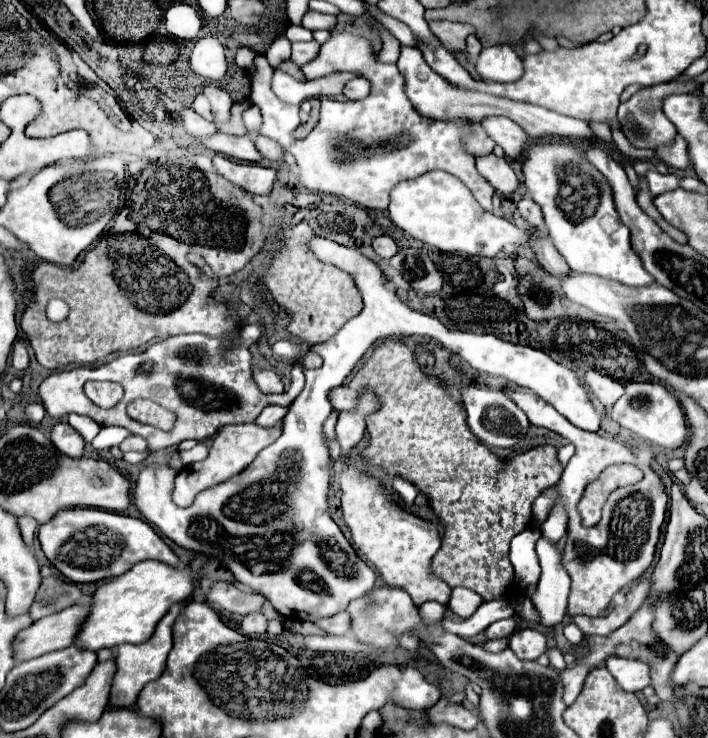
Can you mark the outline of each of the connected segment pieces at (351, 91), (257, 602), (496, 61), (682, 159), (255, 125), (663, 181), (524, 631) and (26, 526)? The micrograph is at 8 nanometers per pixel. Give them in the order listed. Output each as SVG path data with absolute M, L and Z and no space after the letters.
M356 78L356 80L350 80L344 88L344 96L348 100L362 100L370 94L370 82L366 78Z
M216 582L212 586L212 590L206 594L206 598L208 598L208 604L212 604L214 608L236 612L236 614L242 614L242 616L246 616L250 612L258 612L260 606L262 606L260 596L246 594L230 582Z
M508 44L484 48L476 62L476 70L484 80L492 82L516 82L524 74L522 58Z
M676 134L674 142L672 142L670 146L660 146L660 148L656 148L656 154L658 154L658 158L660 158L664 164L668 164L668 166L672 166L672 168L686 170L686 168L690 166L690 160L688 160L688 154L686 154L686 140L684 140L680 134Z
M252 104L252 106L250 106L242 116L244 116L244 126L246 126L248 134L250 134L250 136L254 136L254 134L256 134L256 130L260 128L260 124L262 124L260 108L258 108L256 104Z
M648 170L646 174L646 184L652 196L658 196L662 192L678 188L678 178L674 174L658 174L656 170Z
M524 626L510 636L508 646L522 660L536 660L542 652L546 652L546 638L538 628Z
M22 516L22 518L18 520L18 524L20 524L20 530L22 530L24 542L26 542L26 544L32 544L34 534L36 534L36 526L38 526L38 522L36 522L34 518L30 518L30 516Z

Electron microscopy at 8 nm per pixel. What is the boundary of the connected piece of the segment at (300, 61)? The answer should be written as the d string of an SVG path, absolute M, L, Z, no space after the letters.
M312 42L312 44L292 44L292 60L298 66L304 66L306 62L310 62L320 50L320 44Z

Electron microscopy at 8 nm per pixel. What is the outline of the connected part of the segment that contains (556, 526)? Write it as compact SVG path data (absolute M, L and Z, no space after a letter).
M558 504L558 506L552 508L548 520L542 524L540 530L542 530L542 534L548 536L550 540L556 540L556 542L558 542L558 540L566 534L566 524L568 524L568 520L566 520L566 510L564 510L562 504Z

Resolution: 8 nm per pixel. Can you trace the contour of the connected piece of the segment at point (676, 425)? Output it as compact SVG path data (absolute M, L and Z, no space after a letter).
M628 382L624 396L614 404L610 416L620 426L664 450L676 450L686 442L686 420L682 406L678 398L660 382Z

